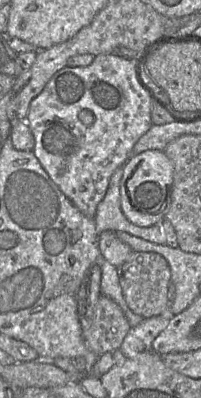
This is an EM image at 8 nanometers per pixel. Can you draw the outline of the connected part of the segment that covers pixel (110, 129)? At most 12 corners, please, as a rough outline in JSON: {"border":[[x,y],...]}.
{"border":[[132,58],[65,66],[30,103],[33,153],[94,217],[151,127]]}

